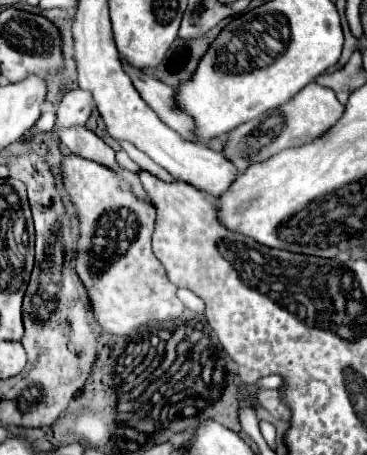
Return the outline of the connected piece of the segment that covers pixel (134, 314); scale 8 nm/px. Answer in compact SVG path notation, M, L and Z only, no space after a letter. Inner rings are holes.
M66 155L62 161L62 175L64 175L64 187L72 199L72 203L78 209L80 219L80 239L78 239L78 259L76 259L76 271L88 291L88 297L94 305L94 315L100 323L100 327L108 333L116 335L130 335L138 327L148 325L152 321L172 321L182 315L184 305L176 297L176 285L168 279L164 265L156 259L152 253L152 231L156 221L156 209L154 205L146 201L136 201L132 197L132 191L124 181L120 181L110 169L102 167L100 163L92 163L84 157Z

